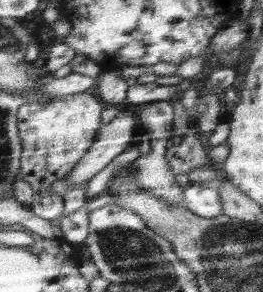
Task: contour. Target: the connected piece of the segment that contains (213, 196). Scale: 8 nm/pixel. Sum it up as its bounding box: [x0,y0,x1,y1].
[185,183,224,218]

